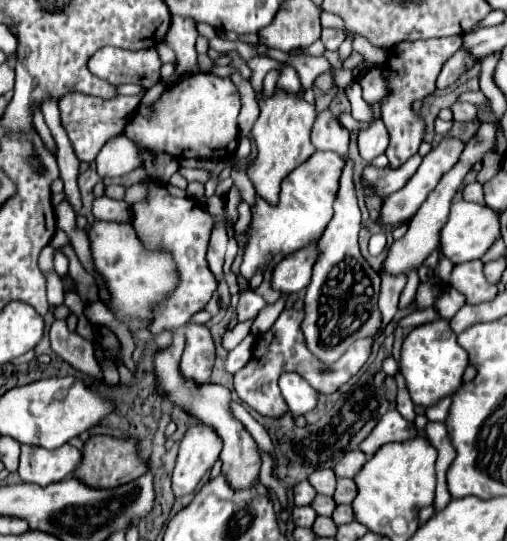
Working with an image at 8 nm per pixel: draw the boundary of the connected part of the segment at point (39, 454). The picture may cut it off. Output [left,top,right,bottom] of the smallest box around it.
[18,444,82,486]

